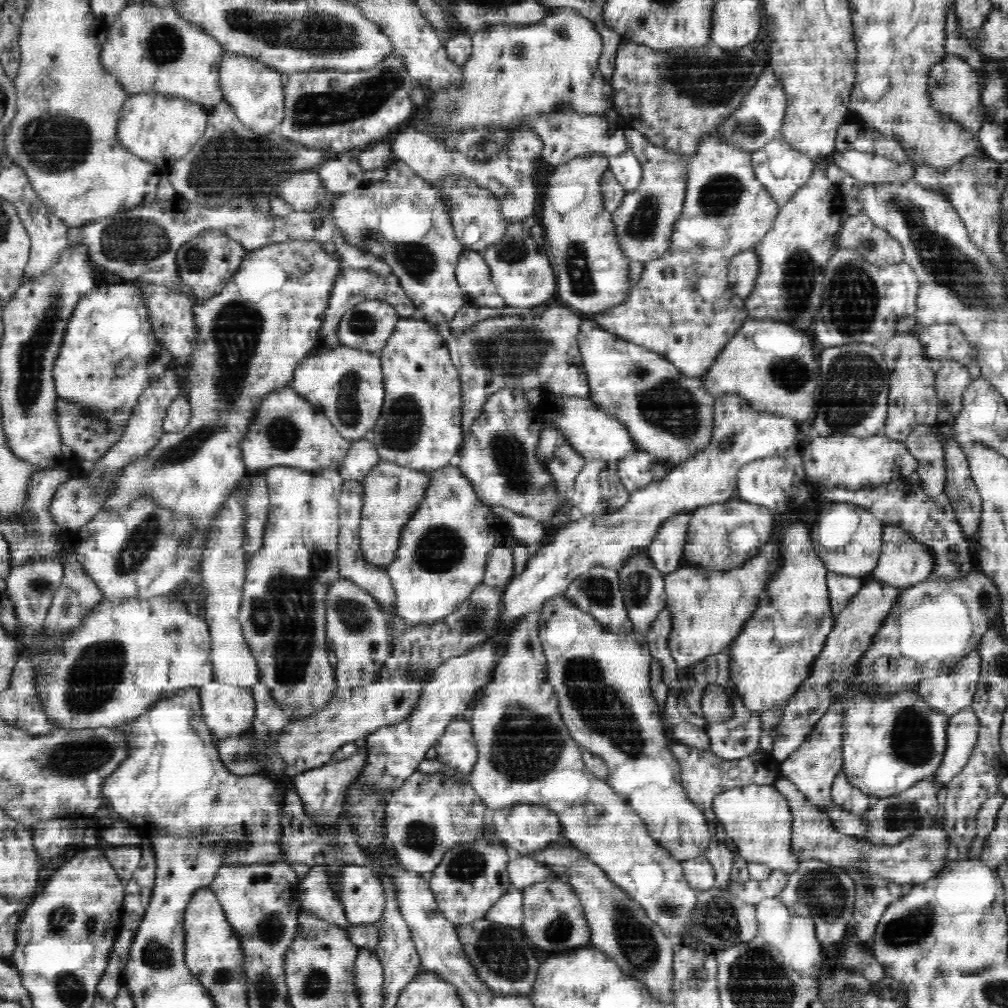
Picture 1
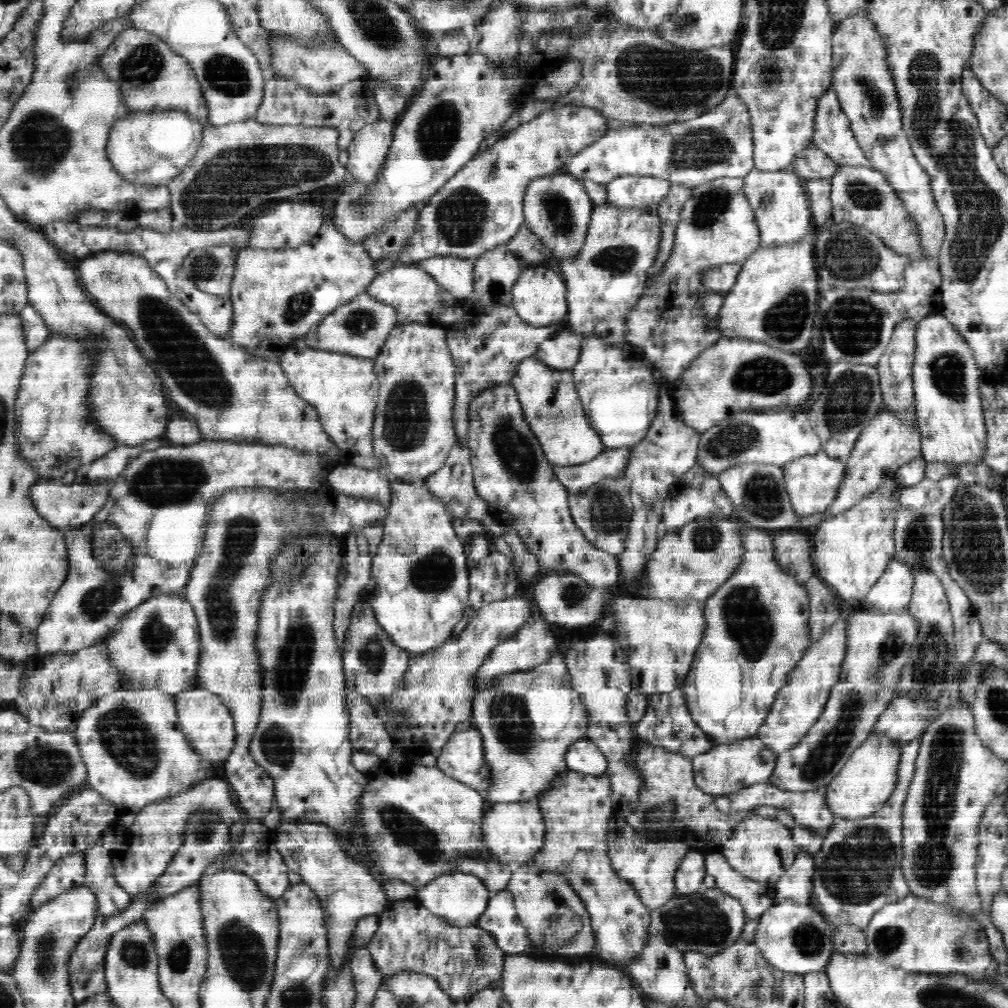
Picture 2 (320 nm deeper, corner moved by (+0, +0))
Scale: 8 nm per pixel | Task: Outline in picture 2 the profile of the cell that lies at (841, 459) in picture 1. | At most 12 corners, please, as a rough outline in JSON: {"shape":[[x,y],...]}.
{"shape":[[823,451],[783,466],[799,518],[835,501],[846,460]]}

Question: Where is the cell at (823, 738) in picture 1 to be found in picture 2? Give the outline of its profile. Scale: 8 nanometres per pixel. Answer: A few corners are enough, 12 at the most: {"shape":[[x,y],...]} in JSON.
{"shape":[[847,618],[839,682],[770,785],[830,784],[898,697],[918,618]]}

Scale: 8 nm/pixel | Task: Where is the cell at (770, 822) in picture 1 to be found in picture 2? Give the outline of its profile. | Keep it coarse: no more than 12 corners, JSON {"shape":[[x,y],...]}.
{"shape":[[753,811],[719,850],[774,887],[798,854],[791,829]]}

